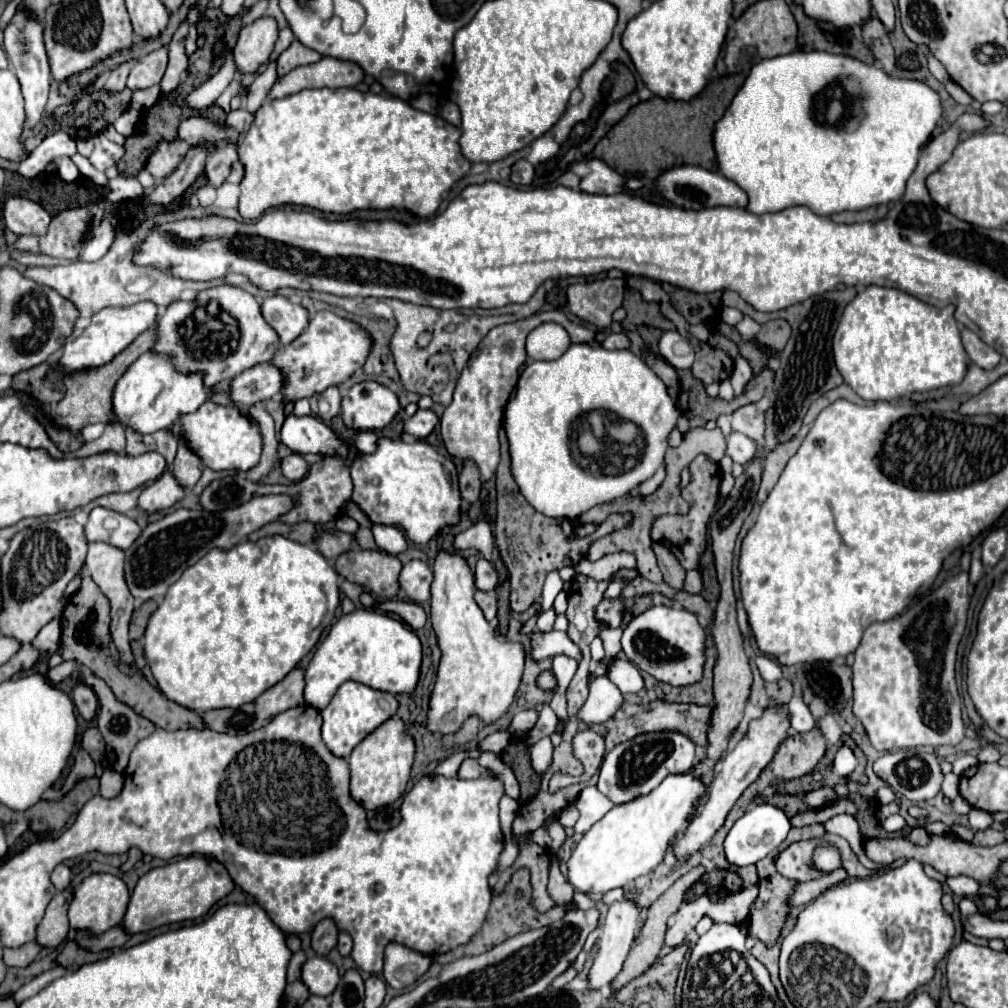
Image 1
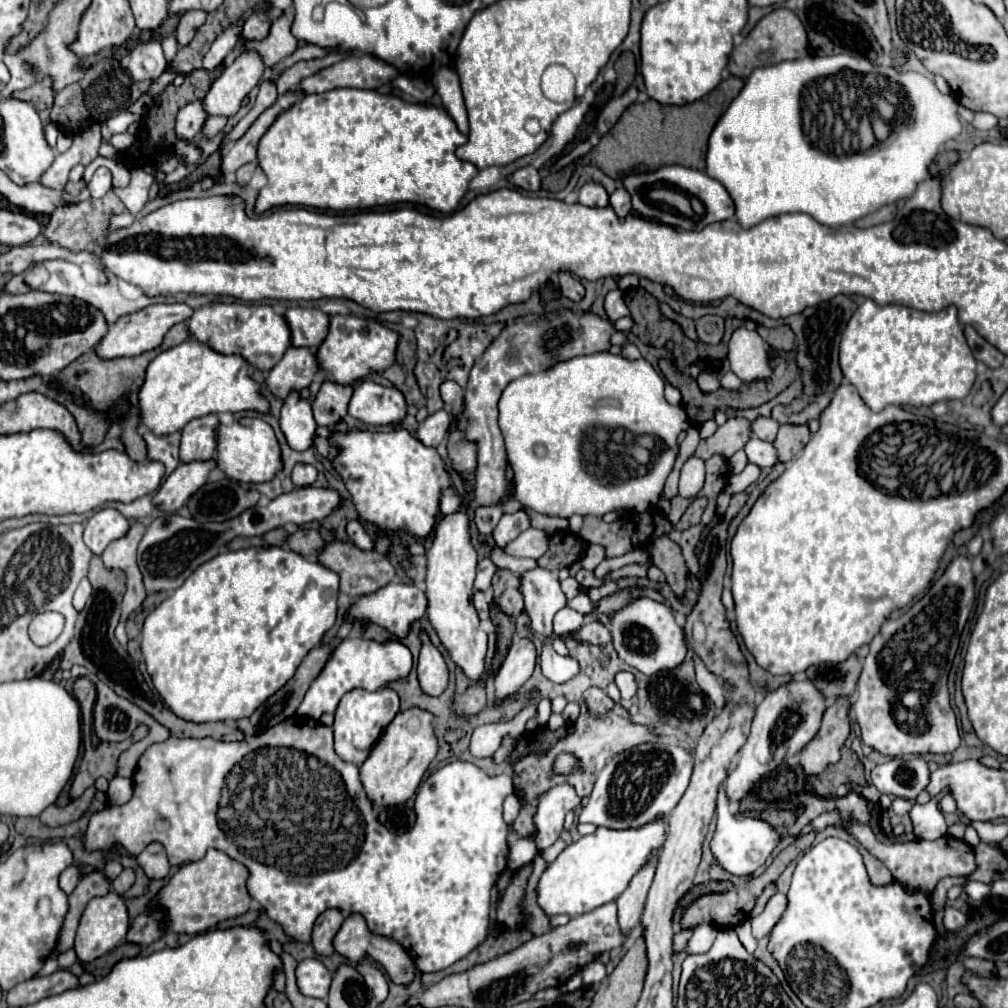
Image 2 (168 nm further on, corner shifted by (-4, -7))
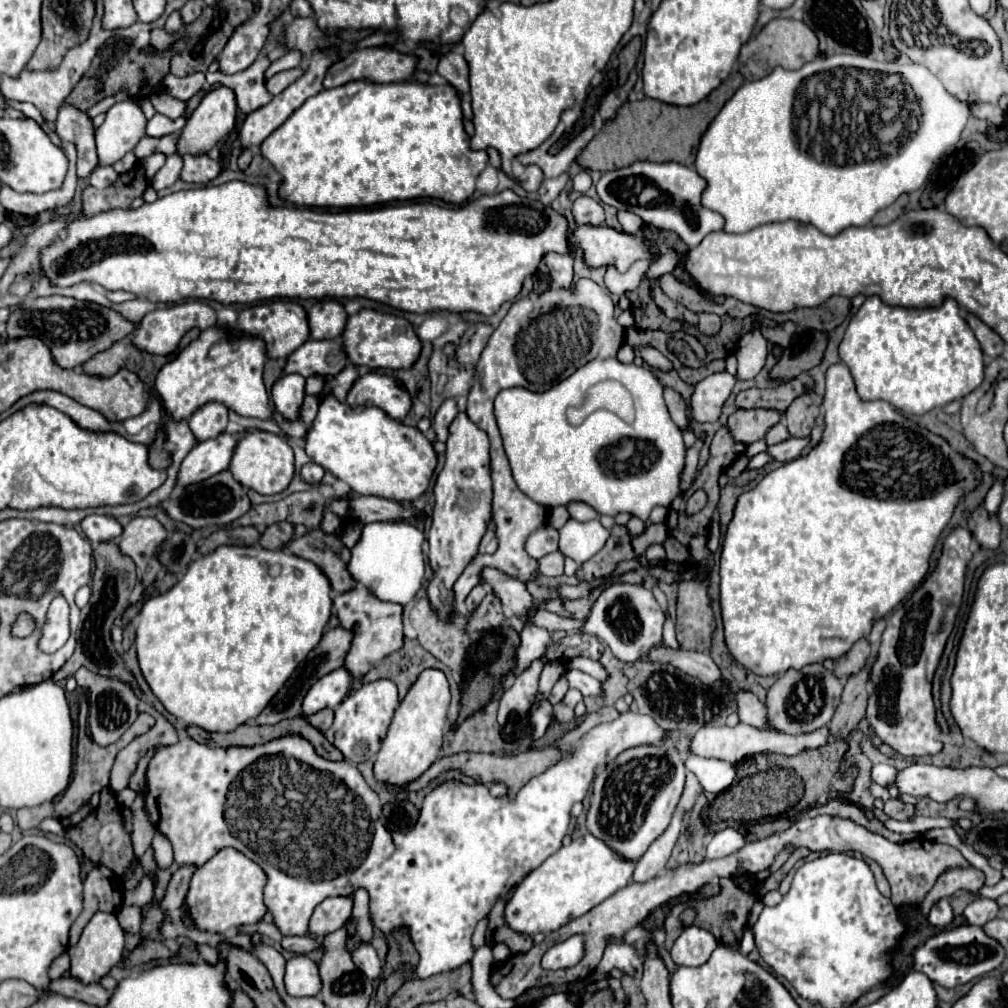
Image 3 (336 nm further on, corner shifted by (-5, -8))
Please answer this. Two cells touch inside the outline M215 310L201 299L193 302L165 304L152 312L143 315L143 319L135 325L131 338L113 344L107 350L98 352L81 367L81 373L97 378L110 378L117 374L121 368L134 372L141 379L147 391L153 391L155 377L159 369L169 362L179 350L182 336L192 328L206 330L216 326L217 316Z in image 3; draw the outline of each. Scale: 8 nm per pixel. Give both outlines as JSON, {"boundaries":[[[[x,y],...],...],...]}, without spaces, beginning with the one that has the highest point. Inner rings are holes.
{"boundaries":[[[[201,299],[193,300],[193,302],[180,301],[180,303],[165,304],[143,315],[143,319],[135,325],[129,341],[142,352],[161,356],[174,355],[179,350],[182,336],[187,331],[192,328],[200,328],[202,331],[218,324],[215,313],[209,303],[205,304],[201,302]]],[[[129,340],[113,344],[107,350],[98,352],[81,367],[81,373],[97,378],[110,378],[121,368],[134,372],[141,379],[147,391],[153,391],[159,369],[173,358],[142,352]]]]}

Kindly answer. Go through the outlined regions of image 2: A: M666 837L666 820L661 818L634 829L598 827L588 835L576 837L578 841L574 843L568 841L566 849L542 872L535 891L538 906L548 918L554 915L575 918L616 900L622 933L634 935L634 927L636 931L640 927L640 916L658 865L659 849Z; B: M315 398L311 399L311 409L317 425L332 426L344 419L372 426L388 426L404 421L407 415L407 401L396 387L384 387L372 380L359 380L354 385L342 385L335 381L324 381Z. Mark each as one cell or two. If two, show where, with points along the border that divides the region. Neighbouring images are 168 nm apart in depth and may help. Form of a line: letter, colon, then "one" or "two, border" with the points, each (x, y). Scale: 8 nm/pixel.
A: two, border (658, 850), (656, 849), (652, 853), (645, 864), (630, 879), (617, 899)
B: two, border (354, 385), (347, 403), (346, 415), (348, 418)

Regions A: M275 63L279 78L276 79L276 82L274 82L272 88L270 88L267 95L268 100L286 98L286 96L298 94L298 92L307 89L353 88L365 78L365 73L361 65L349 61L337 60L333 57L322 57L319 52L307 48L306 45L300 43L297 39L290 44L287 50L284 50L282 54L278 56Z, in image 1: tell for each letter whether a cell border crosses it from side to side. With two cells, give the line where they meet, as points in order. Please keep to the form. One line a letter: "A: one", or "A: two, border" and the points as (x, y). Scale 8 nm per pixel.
A: two, border (323, 57), (312, 63), (294, 67), (279, 77)

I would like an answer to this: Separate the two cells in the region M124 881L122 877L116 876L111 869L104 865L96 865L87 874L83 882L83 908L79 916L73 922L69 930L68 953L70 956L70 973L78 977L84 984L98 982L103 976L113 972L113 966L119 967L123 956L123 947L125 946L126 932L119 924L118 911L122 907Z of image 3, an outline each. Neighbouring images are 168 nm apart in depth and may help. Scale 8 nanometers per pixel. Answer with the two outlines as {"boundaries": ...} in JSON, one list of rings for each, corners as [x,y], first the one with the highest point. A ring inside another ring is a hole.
{"boundaries":[[[[96,865],[83,882],[83,908],[69,930],[68,947],[75,947],[83,928],[98,911],[118,913],[123,903],[124,881],[104,865]]],[[[98,911],[88,921],[75,947],[68,947],[70,956],[70,973],[84,984],[98,982],[103,976],[113,972],[113,966],[119,967],[125,946],[126,932],[119,924],[114,912]]]]}

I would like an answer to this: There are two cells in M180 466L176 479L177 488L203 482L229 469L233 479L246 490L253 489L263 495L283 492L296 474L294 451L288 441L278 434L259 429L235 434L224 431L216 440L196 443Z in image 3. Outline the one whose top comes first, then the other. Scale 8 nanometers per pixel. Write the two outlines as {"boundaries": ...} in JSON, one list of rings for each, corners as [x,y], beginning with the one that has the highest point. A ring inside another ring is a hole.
{"boundaries":[[[[259,429],[246,431],[235,445],[228,469],[233,479],[246,490],[253,489],[263,495],[278,494],[287,488],[296,474],[294,451],[288,441],[278,434]]],[[[223,432],[216,440],[196,443],[181,462],[177,474],[177,488],[203,482],[219,472],[228,470],[235,445],[242,433]]]]}

